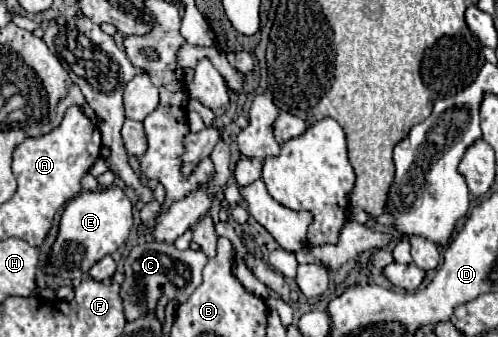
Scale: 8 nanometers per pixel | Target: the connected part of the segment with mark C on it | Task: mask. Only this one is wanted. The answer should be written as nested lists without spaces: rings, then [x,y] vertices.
[[[148,240],[144,244],[138,244],[130,250],[124,272],[126,280],[122,284],[122,300],[126,310],[126,320],[136,320],[136,316],[142,316],[148,312],[148,308],[156,310],[156,302],[160,294],[166,294],[170,300],[178,300],[180,304],[198,288],[202,280],[202,268],[206,266],[206,254],[194,252],[194,250],[176,250],[174,244],[164,244],[156,240]]]

